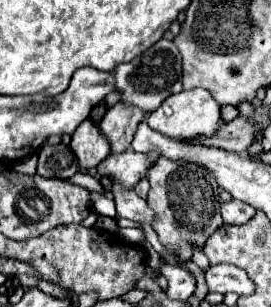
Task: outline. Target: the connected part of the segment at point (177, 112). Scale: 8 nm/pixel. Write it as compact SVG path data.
M195 88L195 90L183 90L179 94L169 96L167 100L163 100L163 104L149 114L147 118L149 126L155 128L157 132L171 136L171 138L203 138L203 136L213 136L219 126L223 124L221 118L221 106L213 100L213 96L209 92L205 92L203 88Z

